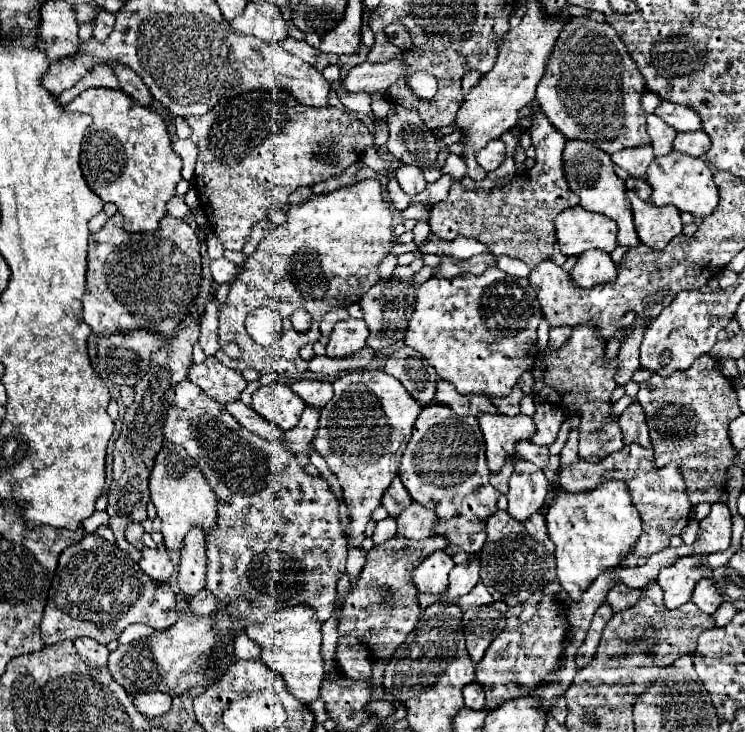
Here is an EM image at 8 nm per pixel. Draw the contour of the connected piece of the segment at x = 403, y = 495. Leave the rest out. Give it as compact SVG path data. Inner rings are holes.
M396 476L392 480L392 484L388 486L388 490L384 492L384 498L382 498L382 506L388 510L388 516L390 518L396 518L408 504L412 504L412 496L408 494L406 486L400 482L400 478Z

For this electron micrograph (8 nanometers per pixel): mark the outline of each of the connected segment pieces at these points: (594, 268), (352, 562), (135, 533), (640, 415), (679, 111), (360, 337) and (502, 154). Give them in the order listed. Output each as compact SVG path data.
M588 250L578 258L570 278L578 288L592 288L614 280L616 264L612 262L610 254L602 254L602 250Z
M348 548L348 566L346 566L346 576L350 578L350 586L352 582L356 582L360 570L364 568L364 558L366 552L360 548Z
M130 522L130 524L126 526L126 540L128 540L132 546L136 546L138 550L144 548L144 544L142 544L142 534L144 534L144 528L142 528L140 522Z
M632 402L624 414L618 418L618 424L620 424L620 430L622 430L622 436L624 436L624 442L626 444L640 444L644 448L650 448L650 436L648 436L648 426L646 426L646 416L644 416L644 410L638 402Z
M662 100L660 106L654 110L654 114L660 116L676 132L694 132L694 130L702 128L700 116L696 116L696 112L692 112L692 108L686 108L686 106L674 104L674 102Z
M348 318L334 326L330 342L326 346L326 354L330 358L348 358L366 346L368 328L364 320Z
M500 138L488 142L488 146L482 148L482 150L476 154L478 164L480 164L486 172L496 170L496 168L504 162L504 158L506 158L506 146L504 146L504 142L502 142Z

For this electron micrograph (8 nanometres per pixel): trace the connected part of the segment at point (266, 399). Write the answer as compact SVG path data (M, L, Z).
M274 382L252 394L252 410L280 430L292 430L304 412L304 400L296 398L290 386Z

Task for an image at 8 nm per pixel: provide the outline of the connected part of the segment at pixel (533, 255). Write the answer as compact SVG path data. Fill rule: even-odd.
M532 100L534 120L530 126L532 146L536 148L536 164L528 170L526 176L516 176L510 186L494 188L494 190L468 190L460 182L454 182L450 194L444 202L434 204L430 208L430 228L442 240L454 240L458 236L474 238L486 244L488 252L494 256L512 256L528 264L528 268L536 268L540 262L550 260L552 248L556 242L556 230L552 226L552 218L560 214L560 210L568 210L576 206L580 200L574 192L570 192L568 182L562 170L562 150L566 144L566 136L558 132L552 124L546 122L540 106Z

